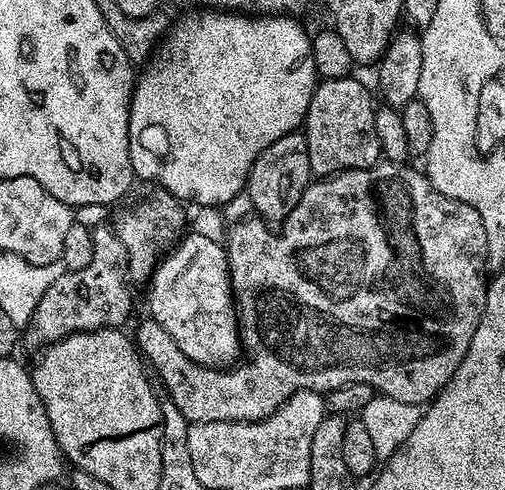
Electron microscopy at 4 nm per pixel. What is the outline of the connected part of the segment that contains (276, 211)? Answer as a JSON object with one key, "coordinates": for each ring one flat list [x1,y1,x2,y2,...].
{"coordinates":[[298,131,286,134,260,153,247,175,245,192,248,193,253,212,272,225,281,223,292,211,309,187,312,176,308,165,307,141]]}

